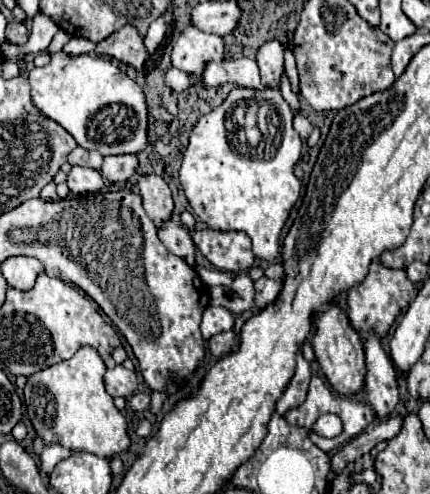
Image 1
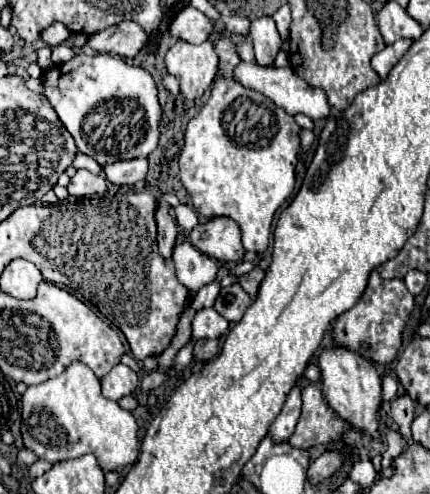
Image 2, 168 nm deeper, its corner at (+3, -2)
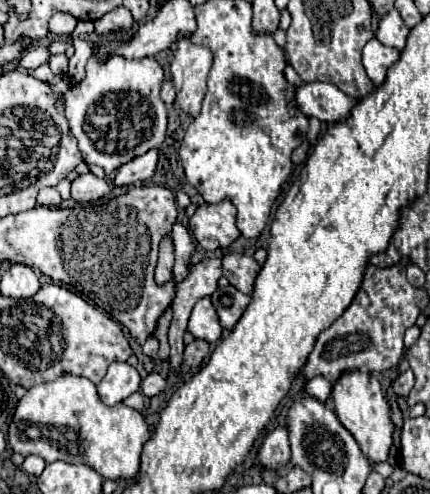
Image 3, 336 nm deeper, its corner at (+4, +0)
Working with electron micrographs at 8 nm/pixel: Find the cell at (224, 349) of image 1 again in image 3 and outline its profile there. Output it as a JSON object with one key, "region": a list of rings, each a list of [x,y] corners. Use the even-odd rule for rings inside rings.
{"region":[[[194,339],[190,345],[186,345],[184,349],[184,361],[190,365],[190,367],[200,367],[206,359],[206,355],[210,353],[210,345],[206,341],[200,341],[200,339]]]}

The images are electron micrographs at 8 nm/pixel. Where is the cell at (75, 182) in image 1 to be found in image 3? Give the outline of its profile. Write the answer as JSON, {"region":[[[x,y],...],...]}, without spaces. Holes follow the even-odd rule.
{"region":[[[92,173],[86,175],[78,175],[72,181],[72,199],[78,203],[94,203],[99,200],[102,195],[106,195],[110,191],[108,183],[104,179],[98,179]]]}

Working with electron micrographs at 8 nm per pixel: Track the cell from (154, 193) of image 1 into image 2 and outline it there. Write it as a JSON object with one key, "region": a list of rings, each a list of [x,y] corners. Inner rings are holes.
{"region":[[[167,193],[159,199],[155,219],[157,219],[157,229],[159,229],[159,235],[157,235],[159,253],[163,259],[171,259],[171,255],[173,255],[173,247],[177,241],[177,221],[173,219],[169,209],[177,207],[179,204],[177,197],[171,193]]]}

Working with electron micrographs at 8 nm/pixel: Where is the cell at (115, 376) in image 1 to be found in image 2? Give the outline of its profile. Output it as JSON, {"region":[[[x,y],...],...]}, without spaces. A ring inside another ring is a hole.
{"region":[[[119,363],[115,365],[103,379],[101,379],[101,389],[103,395],[111,401],[119,401],[125,395],[133,395],[135,389],[139,387],[139,377],[133,369],[127,365]]]}

